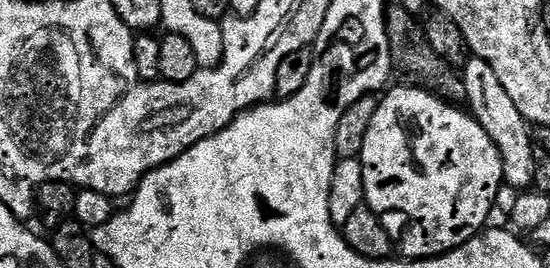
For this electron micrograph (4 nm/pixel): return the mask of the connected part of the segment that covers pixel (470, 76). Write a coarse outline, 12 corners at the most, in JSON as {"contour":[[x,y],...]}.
{"contour":[[485,60],[462,80],[469,112],[498,147],[505,182],[534,179],[528,122]]}

